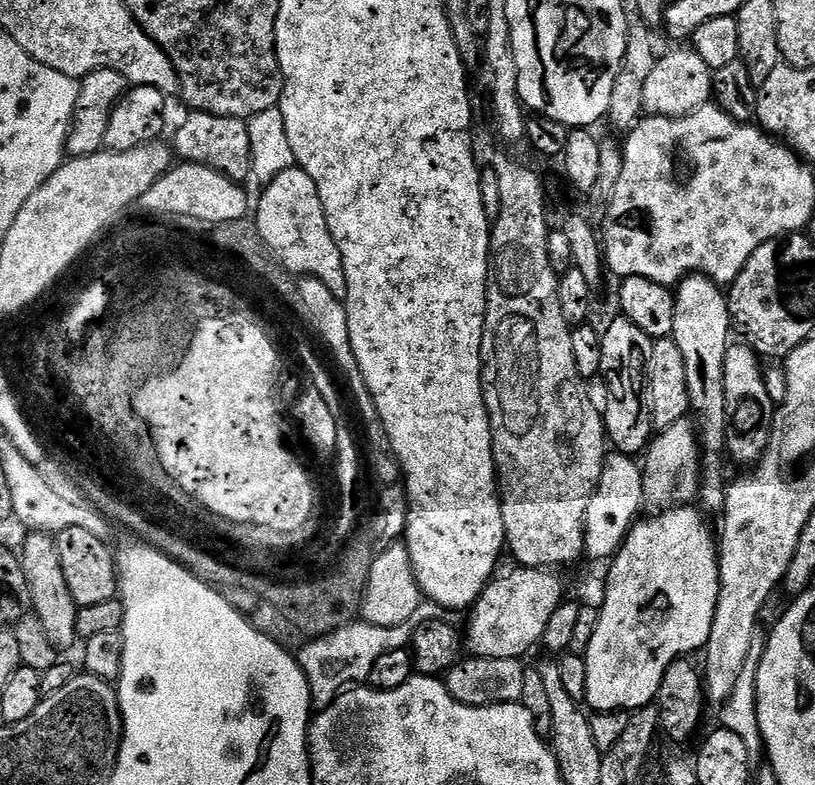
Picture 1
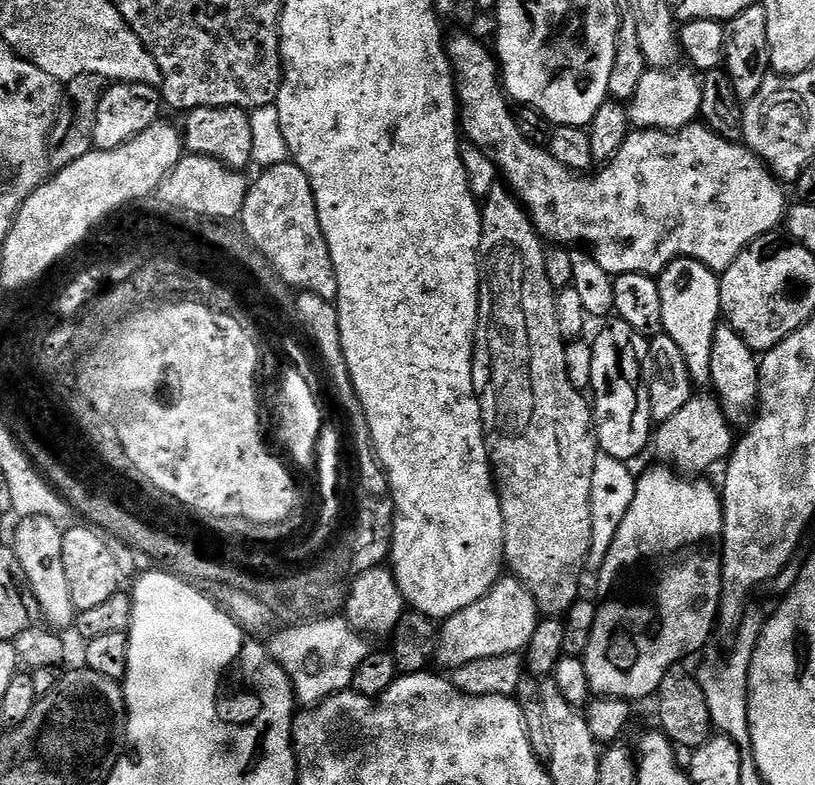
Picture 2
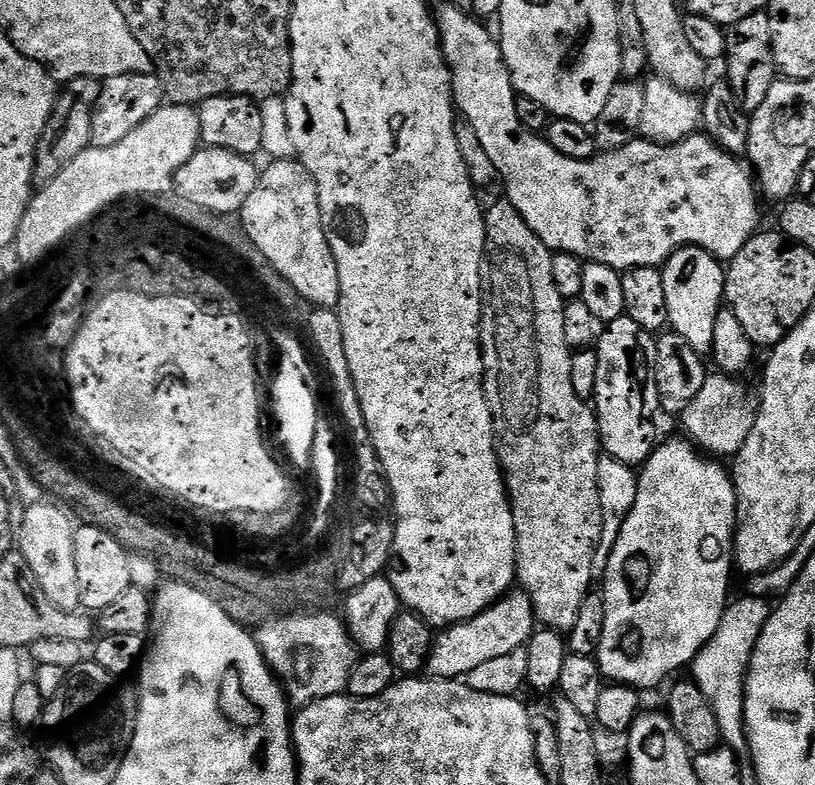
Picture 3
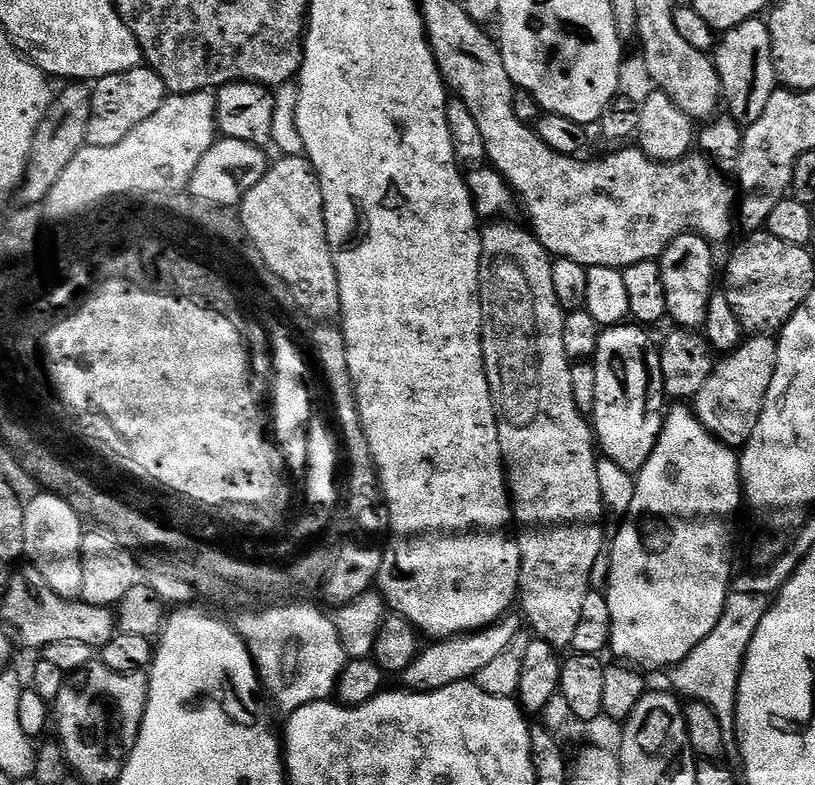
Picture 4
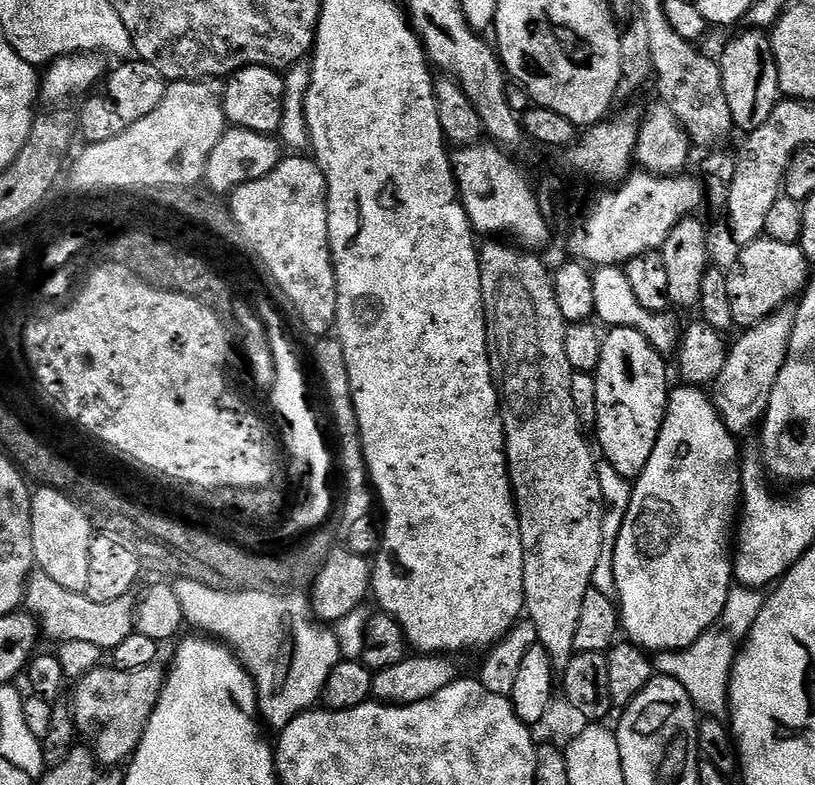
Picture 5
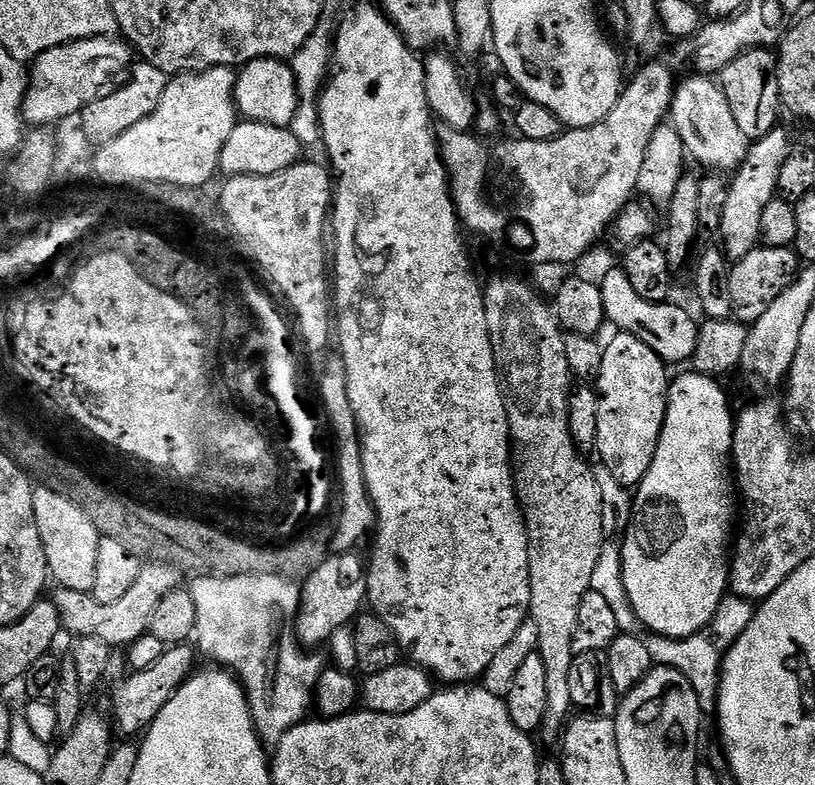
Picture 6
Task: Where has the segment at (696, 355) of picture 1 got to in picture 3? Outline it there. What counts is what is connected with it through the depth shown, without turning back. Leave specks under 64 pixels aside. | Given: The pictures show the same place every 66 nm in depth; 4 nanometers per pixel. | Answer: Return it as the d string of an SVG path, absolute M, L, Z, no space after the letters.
M679 248L662 266L666 286L666 310L671 331L676 332L694 350L701 354L711 353L714 342L714 318L724 304L725 265L701 248Z

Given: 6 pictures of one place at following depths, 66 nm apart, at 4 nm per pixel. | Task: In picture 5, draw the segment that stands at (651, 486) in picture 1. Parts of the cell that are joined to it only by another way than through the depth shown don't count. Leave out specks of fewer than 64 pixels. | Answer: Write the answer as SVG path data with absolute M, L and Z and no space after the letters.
M785 306L779 312L775 312L773 316L768 316L762 322L755 324L752 328L741 331L736 344L734 340L734 343L729 347L726 366L722 366L722 372L718 374L718 378L710 386L711 402L716 408L721 422L728 428L729 432L733 434L748 432L752 427L755 429L763 421L764 412L768 409L770 402L770 394L774 390L774 382L786 362L786 354L790 346L790 334L794 330L795 321L796 308Z

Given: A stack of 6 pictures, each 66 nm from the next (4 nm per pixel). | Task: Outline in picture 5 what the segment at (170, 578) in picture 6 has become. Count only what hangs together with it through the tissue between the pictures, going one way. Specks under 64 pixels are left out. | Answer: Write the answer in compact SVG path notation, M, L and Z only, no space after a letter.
M36 570L28 580L23 607L36 617L45 637L48 635L57 642L90 642L103 650L111 650L117 648L125 638L130 638L134 631L137 603L137 597L132 594L114 598L114 602L94 602L87 594L66 590L66 586L58 586L54 578Z

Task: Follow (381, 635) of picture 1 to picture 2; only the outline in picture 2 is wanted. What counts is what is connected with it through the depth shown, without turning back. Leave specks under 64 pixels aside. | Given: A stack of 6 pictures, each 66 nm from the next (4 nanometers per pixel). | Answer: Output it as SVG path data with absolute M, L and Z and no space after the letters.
M343 615L296 622L284 627L267 641L266 647L291 678L292 688L301 705L315 706L351 689L354 674L368 659L370 647L369 641L353 629Z

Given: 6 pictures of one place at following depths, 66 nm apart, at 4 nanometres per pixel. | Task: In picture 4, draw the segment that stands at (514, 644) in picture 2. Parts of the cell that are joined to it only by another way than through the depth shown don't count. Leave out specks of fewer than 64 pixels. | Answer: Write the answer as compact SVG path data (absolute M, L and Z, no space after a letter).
M505 614L490 627L481 628L478 632L445 636L429 643L432 645L429 648L427 645L414 658L414 662L406 666L402 674L403 687L414 692L433 692L442 686L456 684L459 680L472 680L478 670L482 670L482 666L488 665L496 655L502 654L502 650L506 650L506 646L510 646L510 642L514 642L516 635L522 631L521 617L512 615Z

